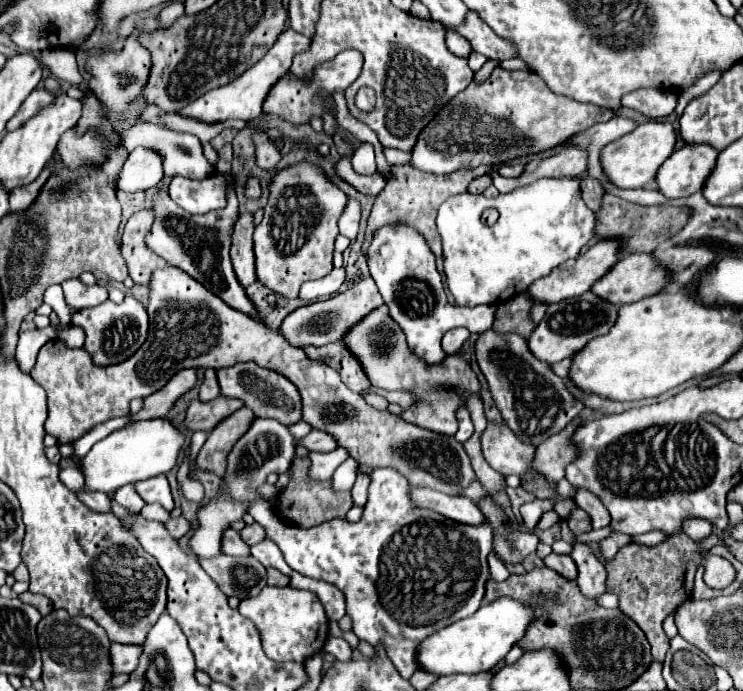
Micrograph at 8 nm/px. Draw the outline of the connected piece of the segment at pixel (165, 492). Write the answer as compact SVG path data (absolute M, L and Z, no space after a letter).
M158 475L152 479L138 481L134 485L134 489L144 499L144 503L160 503L164 509L172 511L174 501L172 501L172 493L170 493L170 485L168 485L166 475Z

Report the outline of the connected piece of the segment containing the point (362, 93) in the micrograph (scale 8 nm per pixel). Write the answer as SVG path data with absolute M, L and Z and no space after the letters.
M362 87L358 93L356 93L356 107L364 113L370 113L374 109L374 103L376 103L376 95L370 87Z

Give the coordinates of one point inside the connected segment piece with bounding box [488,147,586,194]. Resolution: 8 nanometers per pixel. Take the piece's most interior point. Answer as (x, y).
(571, 162)

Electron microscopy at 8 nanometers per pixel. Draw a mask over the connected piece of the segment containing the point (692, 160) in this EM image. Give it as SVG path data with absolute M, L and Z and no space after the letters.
M684 145L676 149L656 173L656 191L666 199L684 199L698 193L714 169L718 151L710 145Z

